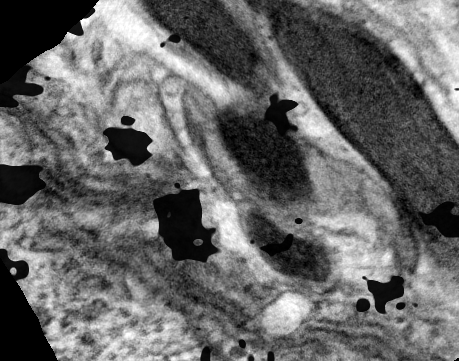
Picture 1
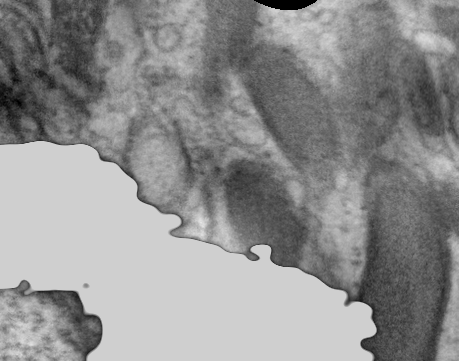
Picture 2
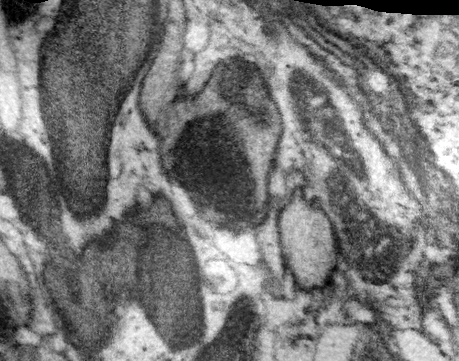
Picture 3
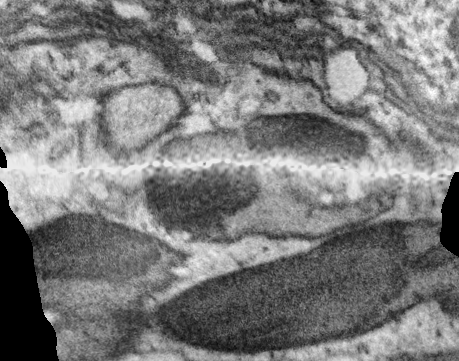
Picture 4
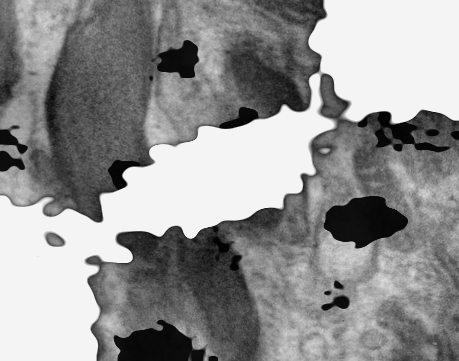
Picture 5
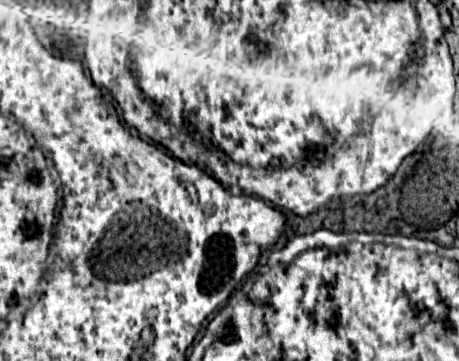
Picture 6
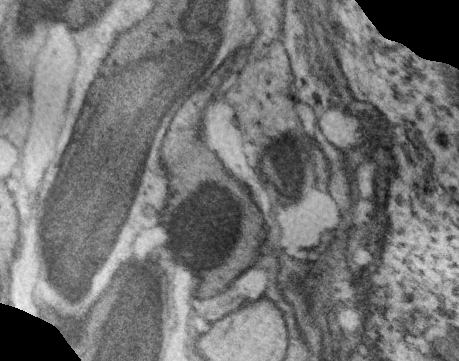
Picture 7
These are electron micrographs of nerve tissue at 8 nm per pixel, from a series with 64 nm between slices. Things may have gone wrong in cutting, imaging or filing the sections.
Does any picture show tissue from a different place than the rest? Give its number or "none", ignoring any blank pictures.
6

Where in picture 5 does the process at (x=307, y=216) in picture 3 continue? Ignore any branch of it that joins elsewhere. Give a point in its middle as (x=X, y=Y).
(x=346, y=247)

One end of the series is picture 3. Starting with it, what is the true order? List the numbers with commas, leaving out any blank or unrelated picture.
3, 2, 5, 4, 1, 7

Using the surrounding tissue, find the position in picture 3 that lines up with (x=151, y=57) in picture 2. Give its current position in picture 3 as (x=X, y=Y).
(x=297, y=360)

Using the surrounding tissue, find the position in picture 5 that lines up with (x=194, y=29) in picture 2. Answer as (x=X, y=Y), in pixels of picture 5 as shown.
(x=287, y=355)

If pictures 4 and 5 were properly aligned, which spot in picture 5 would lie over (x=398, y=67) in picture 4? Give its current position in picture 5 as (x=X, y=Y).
(x=308, y=4)

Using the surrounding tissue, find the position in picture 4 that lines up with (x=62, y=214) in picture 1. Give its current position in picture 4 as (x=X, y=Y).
(x=132, y=17)

